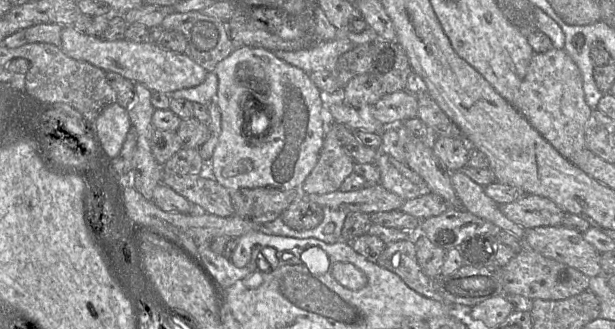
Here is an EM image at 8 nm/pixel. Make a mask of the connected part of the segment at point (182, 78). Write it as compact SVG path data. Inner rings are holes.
M65 26L61 32L62 52L75 60L85 61L105 72L115 72L133 83L140 83L150 91L171 93L201 84L207 71L185 53L178 53L156 43L135 43L126 39L108 41L101 37L83 34L73 26Z

